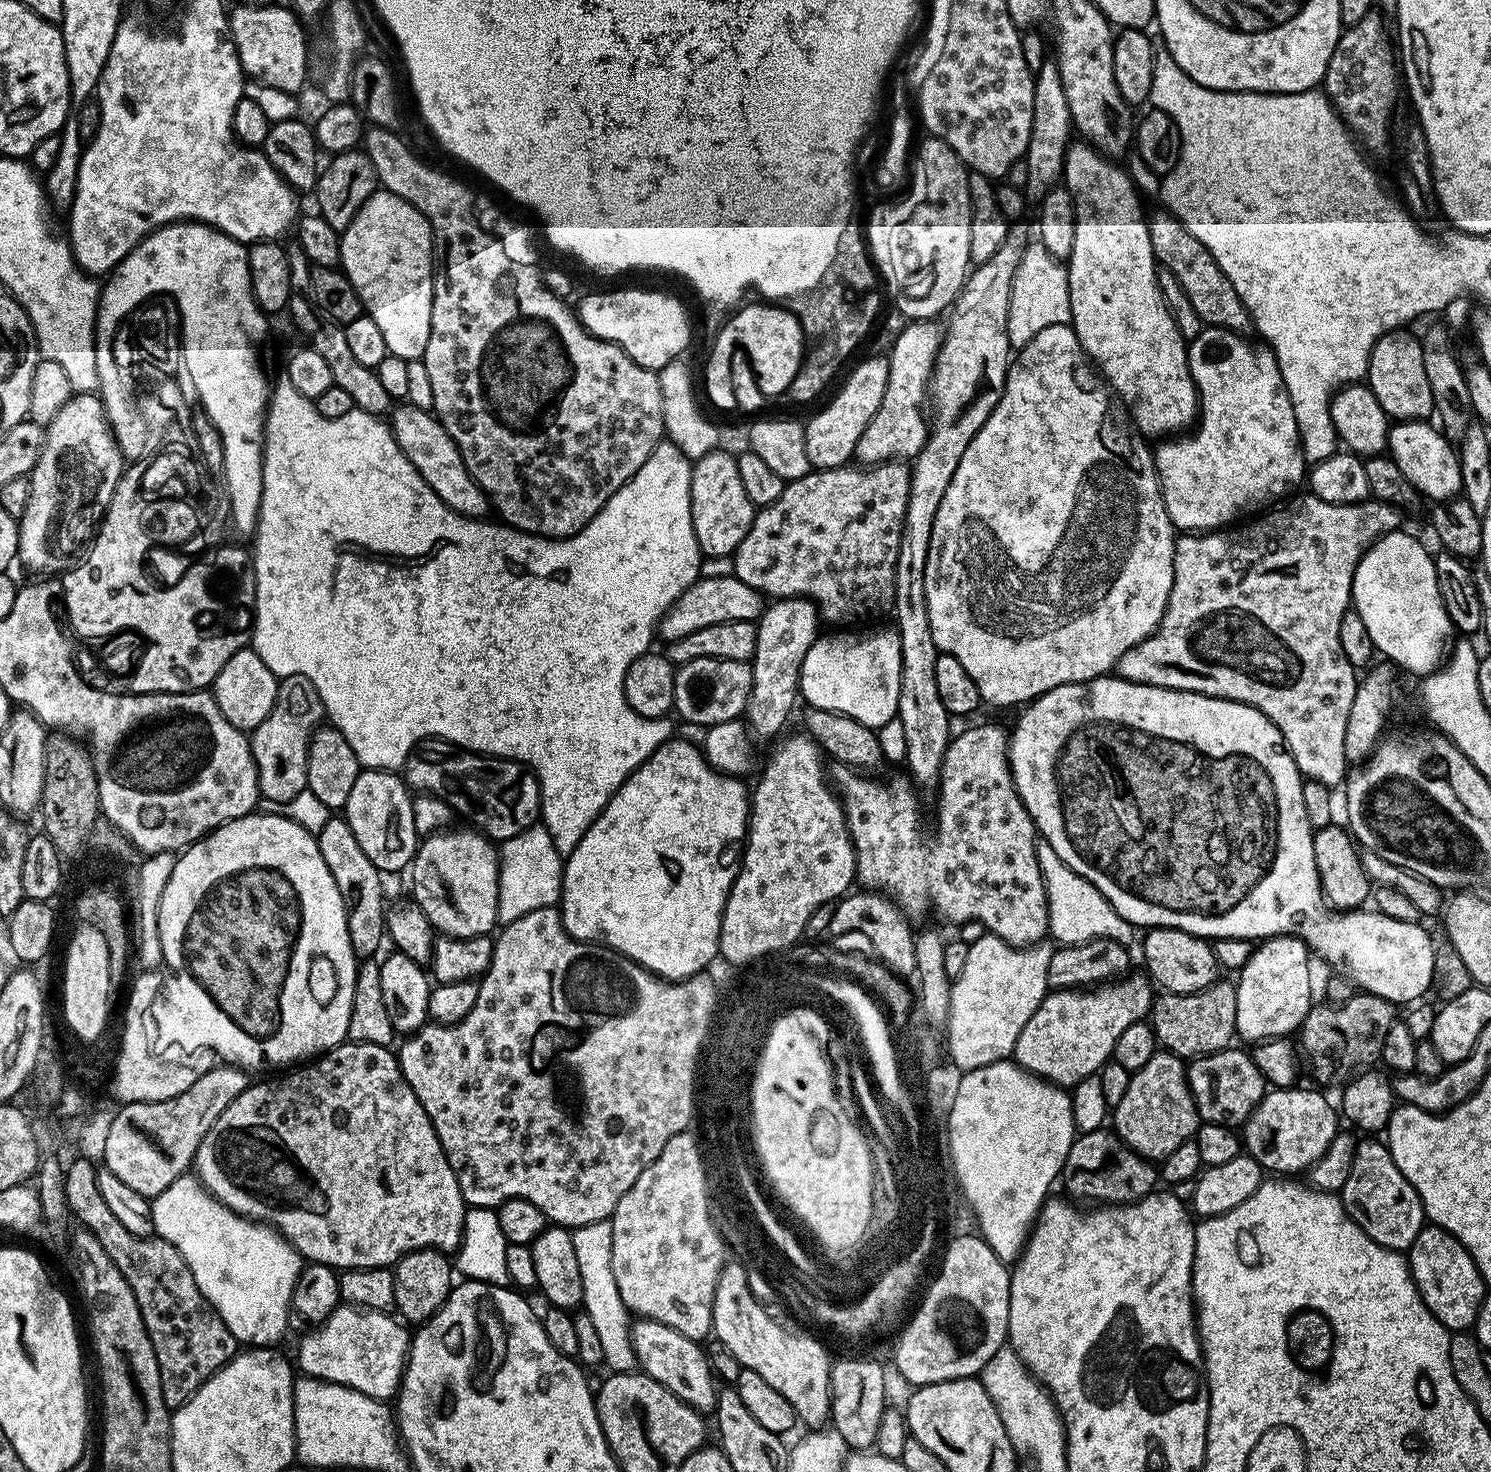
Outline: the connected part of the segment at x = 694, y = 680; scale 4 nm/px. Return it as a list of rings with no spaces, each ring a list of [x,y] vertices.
[[[719,656],[710,658],[694,658],[694,662],[686,662],[676,668],[676,681],[674,682],[674,702],[672,707],[675,715],[680,715],[688,724],[717,724],[727,720],[743,717],[744,708],[750,698],[752,689],[752,665],[742,661],[728,661]]]

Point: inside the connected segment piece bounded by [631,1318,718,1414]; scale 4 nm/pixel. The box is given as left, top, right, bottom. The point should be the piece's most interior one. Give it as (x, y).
(681, 1364)

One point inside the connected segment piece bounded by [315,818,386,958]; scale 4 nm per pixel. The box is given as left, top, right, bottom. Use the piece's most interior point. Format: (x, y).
(358, 880)

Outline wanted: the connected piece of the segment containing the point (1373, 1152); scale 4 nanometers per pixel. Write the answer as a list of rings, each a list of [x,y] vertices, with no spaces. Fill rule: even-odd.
[[[1361,1139],[1354,1150],[1354,1167],[1346,1177],[1346,1186],[1338,1193],[1344,1208],[1371,1240],[1383,1248],[1404,1252],[1411,1248],[1414,1238],[1426,1226],[1424,1207],[1410,1182],[1398,1170],[1387,1143]]]

